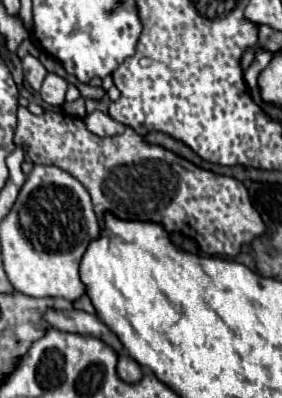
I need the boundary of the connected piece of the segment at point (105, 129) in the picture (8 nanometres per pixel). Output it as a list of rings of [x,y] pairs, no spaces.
[[[92,111],[84,117],[84,123],[88,127],[88,131],[92,131],[98,137],[106,137],[106,135],[118,135],[124,131],[124,125],[110,119],[110,115],[102,113],[102,111]]]

